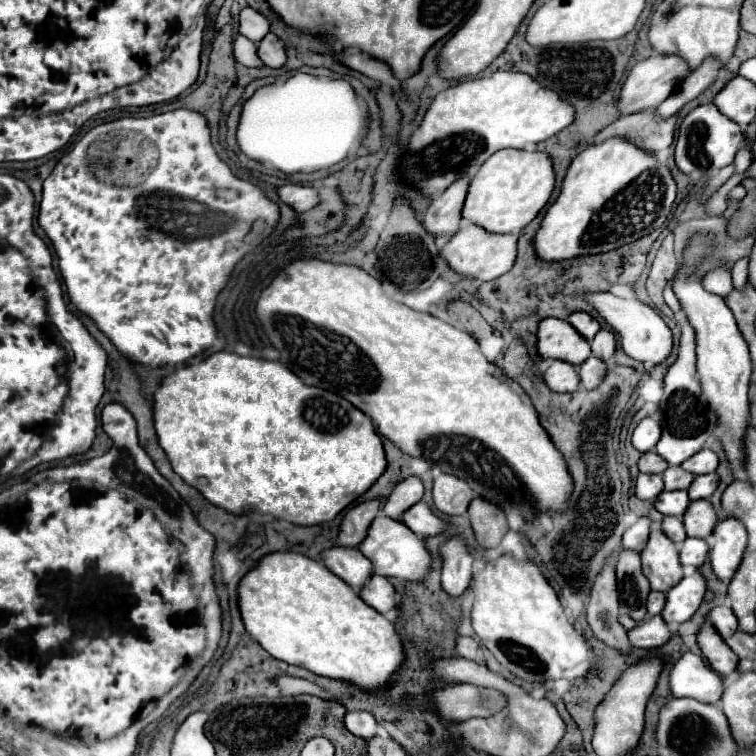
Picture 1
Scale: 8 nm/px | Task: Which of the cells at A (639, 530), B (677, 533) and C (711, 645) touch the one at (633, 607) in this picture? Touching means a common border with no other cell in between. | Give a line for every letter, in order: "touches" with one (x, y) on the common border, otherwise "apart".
A: touches (632, 549)
B: apart
C: apart

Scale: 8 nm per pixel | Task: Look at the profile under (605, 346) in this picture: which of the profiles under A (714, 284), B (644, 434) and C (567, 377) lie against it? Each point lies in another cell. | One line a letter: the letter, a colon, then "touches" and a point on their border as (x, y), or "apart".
A: apart
B: apart
C: apart

